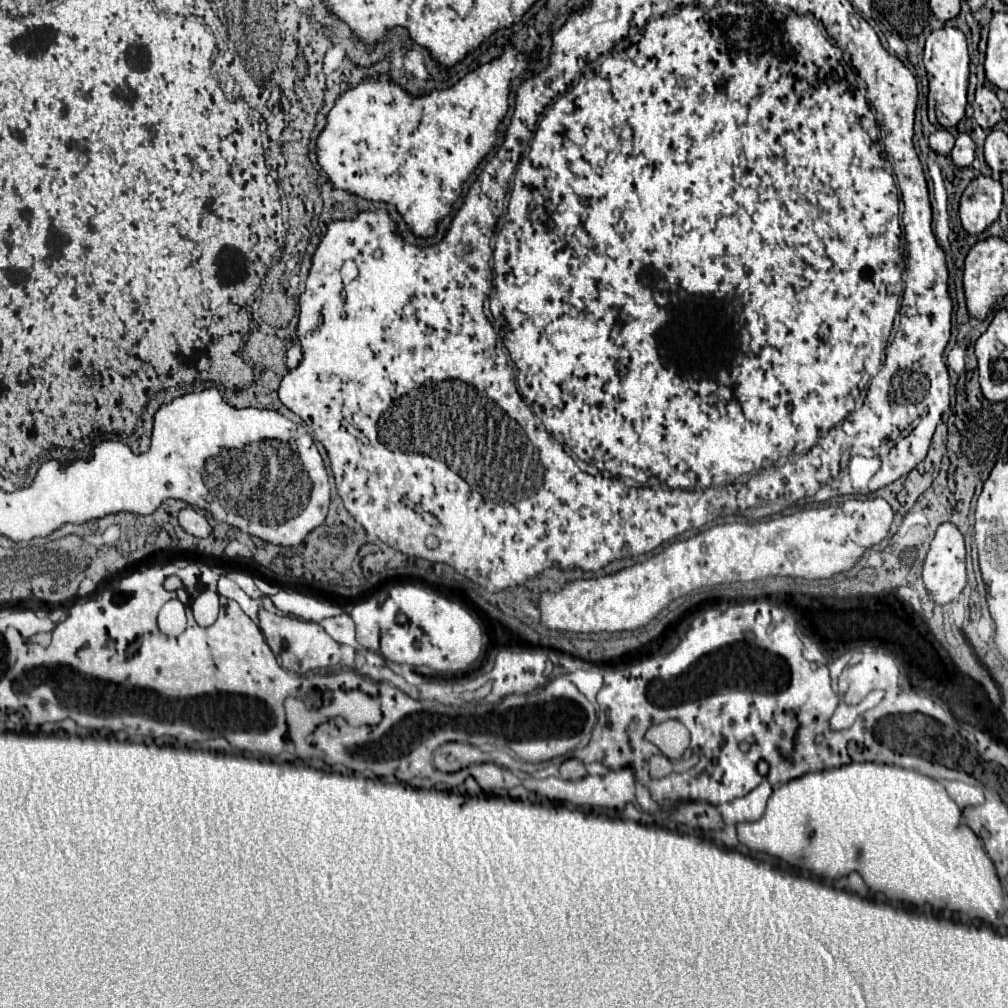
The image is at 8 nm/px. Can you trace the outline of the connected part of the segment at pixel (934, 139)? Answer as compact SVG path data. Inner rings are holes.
M946 129L934 131L928 141L930 141L930 149L936 151L938 155L950 155L952 145L954 145L954 137Z

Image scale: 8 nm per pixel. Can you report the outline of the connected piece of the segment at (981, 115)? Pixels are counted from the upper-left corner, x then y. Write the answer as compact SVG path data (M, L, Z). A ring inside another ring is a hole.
M988 87L976 89L974 101L974 119L982 129L992 129L1002 121L1002 103L998 101L996 93Z

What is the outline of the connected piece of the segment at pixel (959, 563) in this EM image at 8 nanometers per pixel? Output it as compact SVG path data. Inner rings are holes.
M942 523L938 527L938 531L936 531L934 541L930 543L928 555L924 559L924 571L922 571L922 579L924 579L926 591L932 595L932 601L936 605L950 603L966 587L966 565L964 565L964 559L966 559L966 549L964 549L962 533L952 523Z

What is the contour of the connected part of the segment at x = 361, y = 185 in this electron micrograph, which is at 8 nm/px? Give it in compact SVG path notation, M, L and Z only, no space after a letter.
M504 45L502 49L502 55L498 59L492 59L490 63L482 63L478 65L474 71L470 71L468 75L464 75L456 85L448 87L448 89L430 89L428 93L424 95L418 95L418 97L412 97L408 91L404 91L398 83L394 83L390 79L388 73L380 73L376 77L366 77L362 81L358 81L358 85L354 85L352 89L346 89L342 95L338 95L334 107L330 109L330 113L326 115L326 127L322 129L322 133L318 135L316 139L316 157L318 157L318 165L320 169L328 175L330 183L336 187L336 189L342 189L342 191L348 191L352 195L360 195L368 201L384 201L388 205L394 205L396 211L402 215L402 219L406 221L408 229L416 235L416 237L432 237L436 233L436 227L438 223L452 211L452 205L456 203L456 199L460 197L462 193L462 185L464 181L468 179L468 175L478 167L478 163L490 153L490 149L494 147L496 143L496 137L498 137L498 125L500 121L506 117L508 113L508 89L510 89L510 81L520 77L530 65L536 65L538 63L538 53L540 53L540 47L532 51L532 55L524 55L520 53L514 45Z

